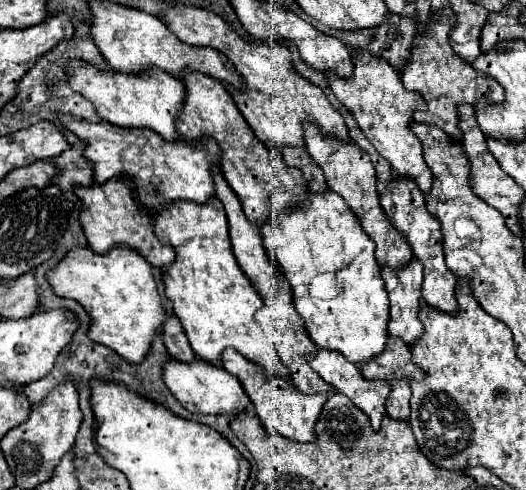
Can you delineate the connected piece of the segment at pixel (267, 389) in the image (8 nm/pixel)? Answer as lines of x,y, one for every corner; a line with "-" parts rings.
225,351
223,357
233,357
233,373
249,373
249,399
255,405
257,417
265,423
265,431
269,431
269,434
281,433
293,441
313,443
317,439
315,423
325,405
325,395
313,395
313,399
305,399
305,395
297,395
293,383
285,383
281,379
265,379
265,375
261,375
261,367
245,361
241,355
237,355
237,351

